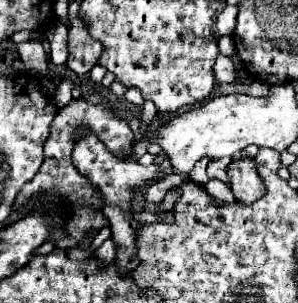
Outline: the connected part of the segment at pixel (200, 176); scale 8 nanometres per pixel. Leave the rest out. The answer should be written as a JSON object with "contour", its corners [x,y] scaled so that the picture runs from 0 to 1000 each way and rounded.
{"contour":[[[681,518],[654,541],[648,561],[634,574],[644,597],[678,614],[685,614],[701,597],[691,561],[705,528],[708,521],[701,518]]]}

